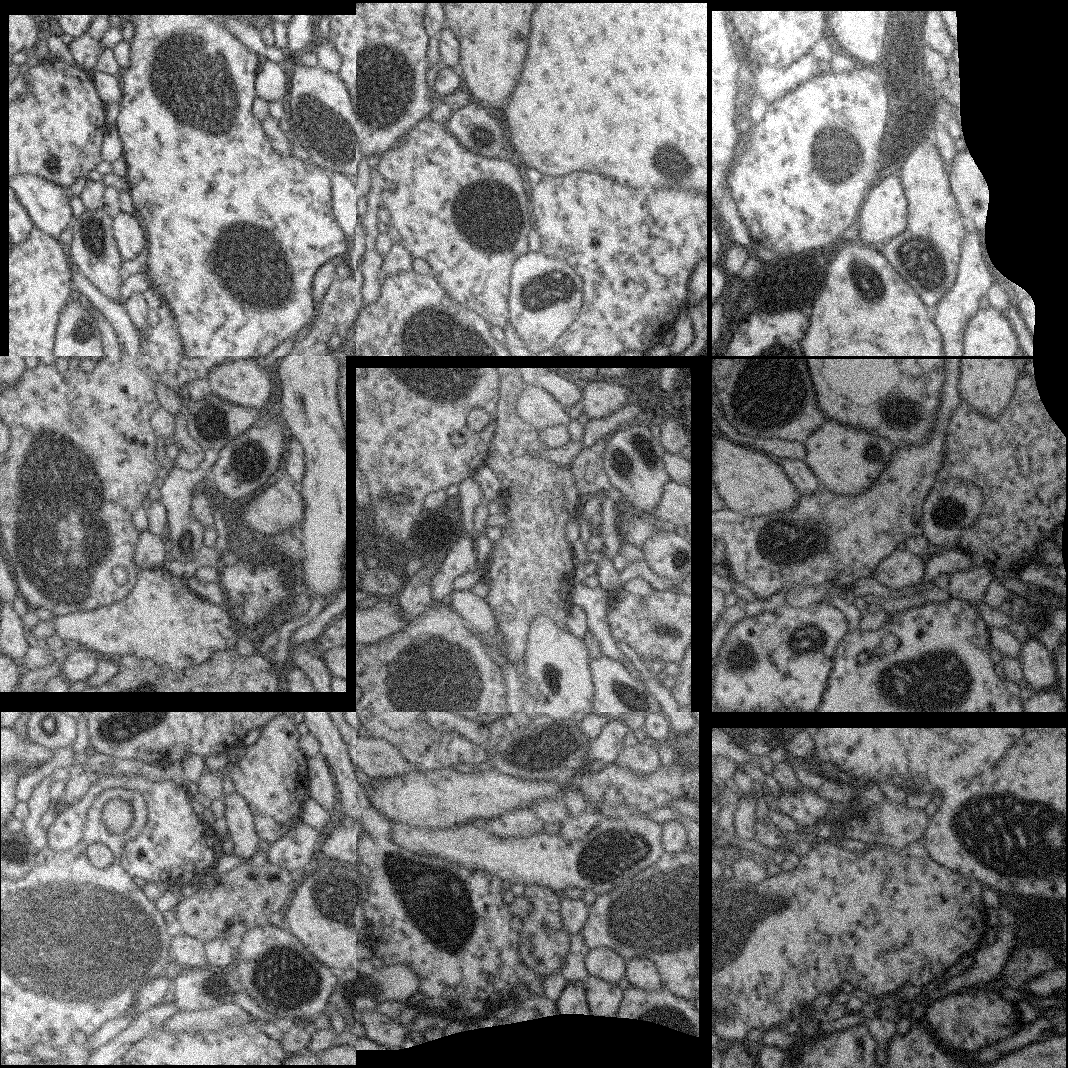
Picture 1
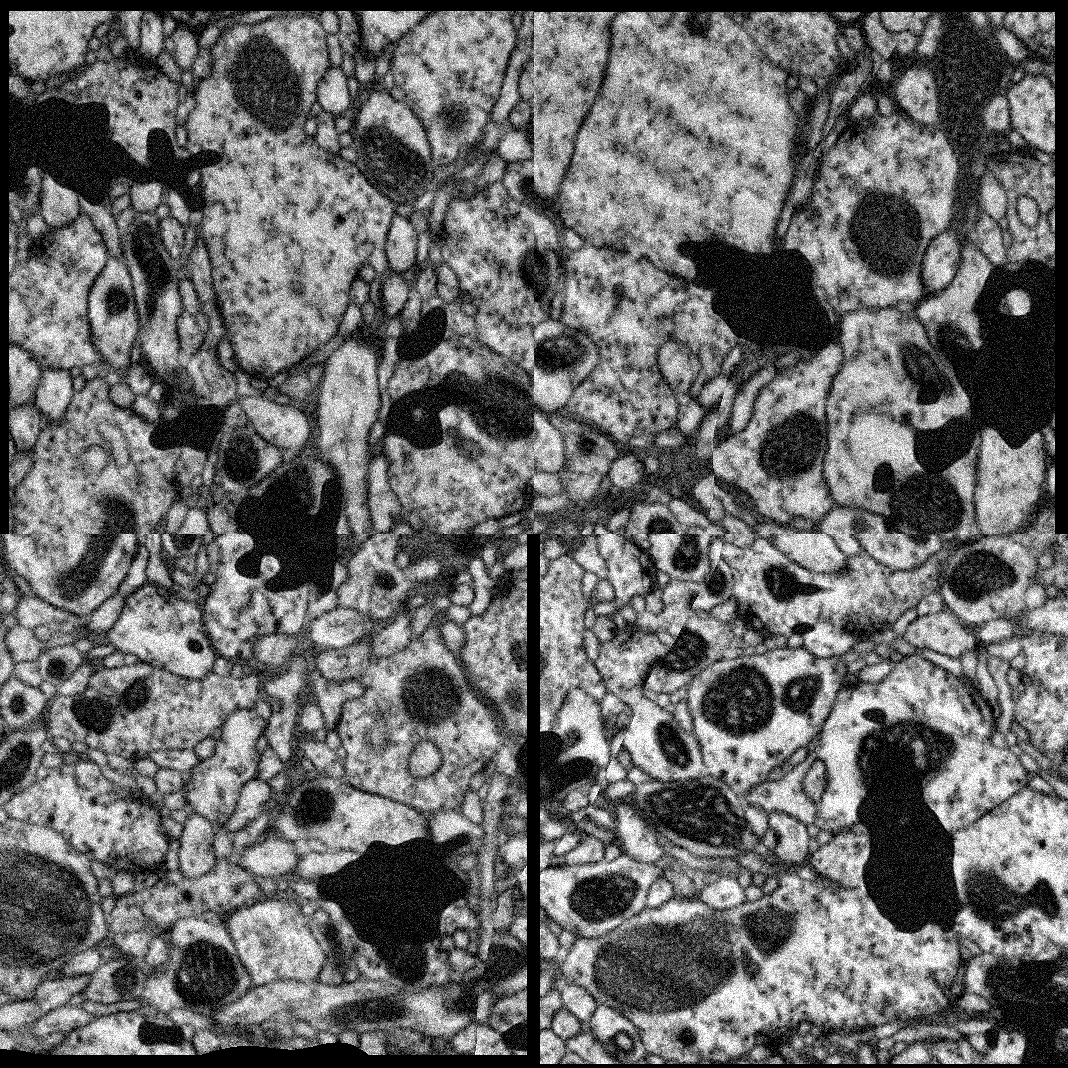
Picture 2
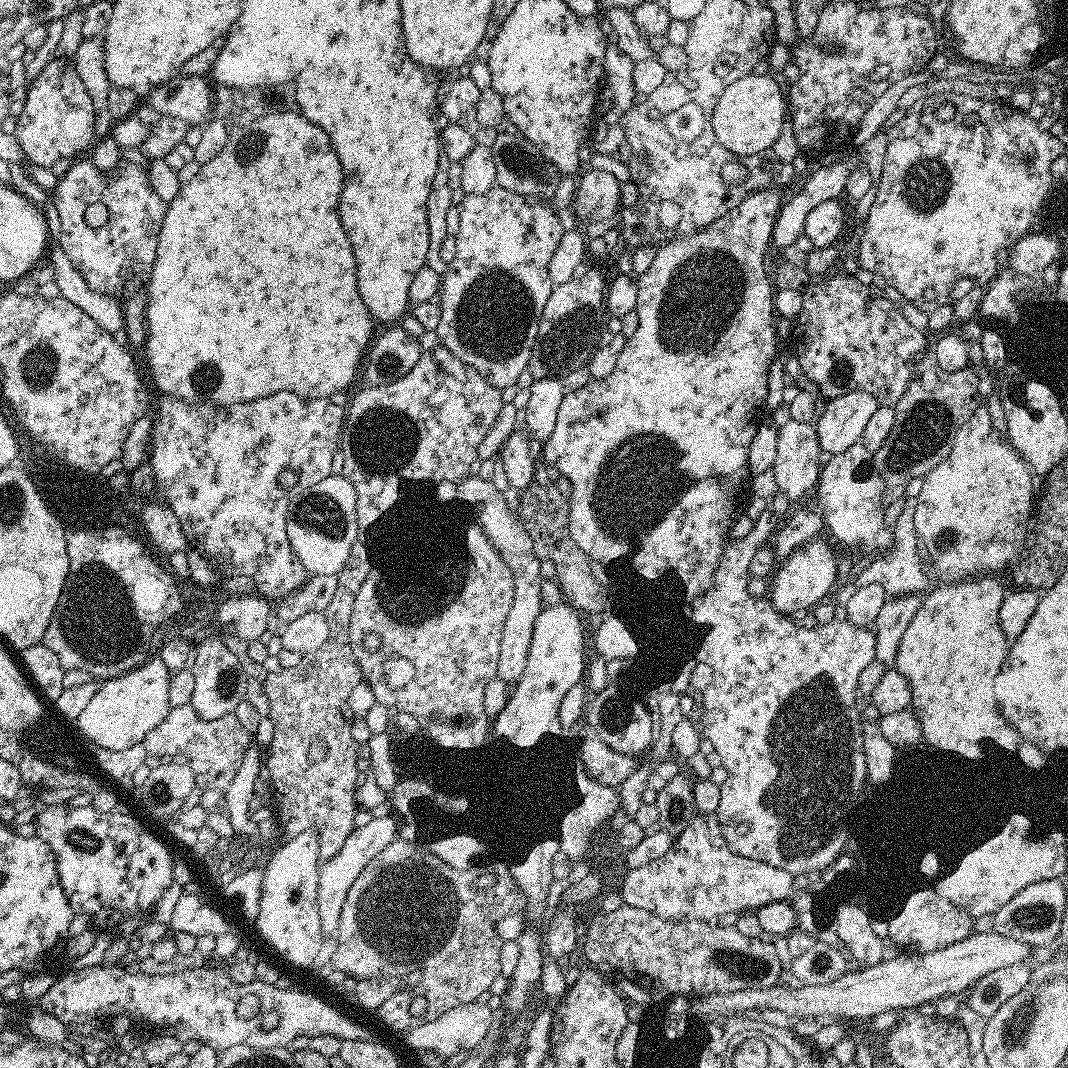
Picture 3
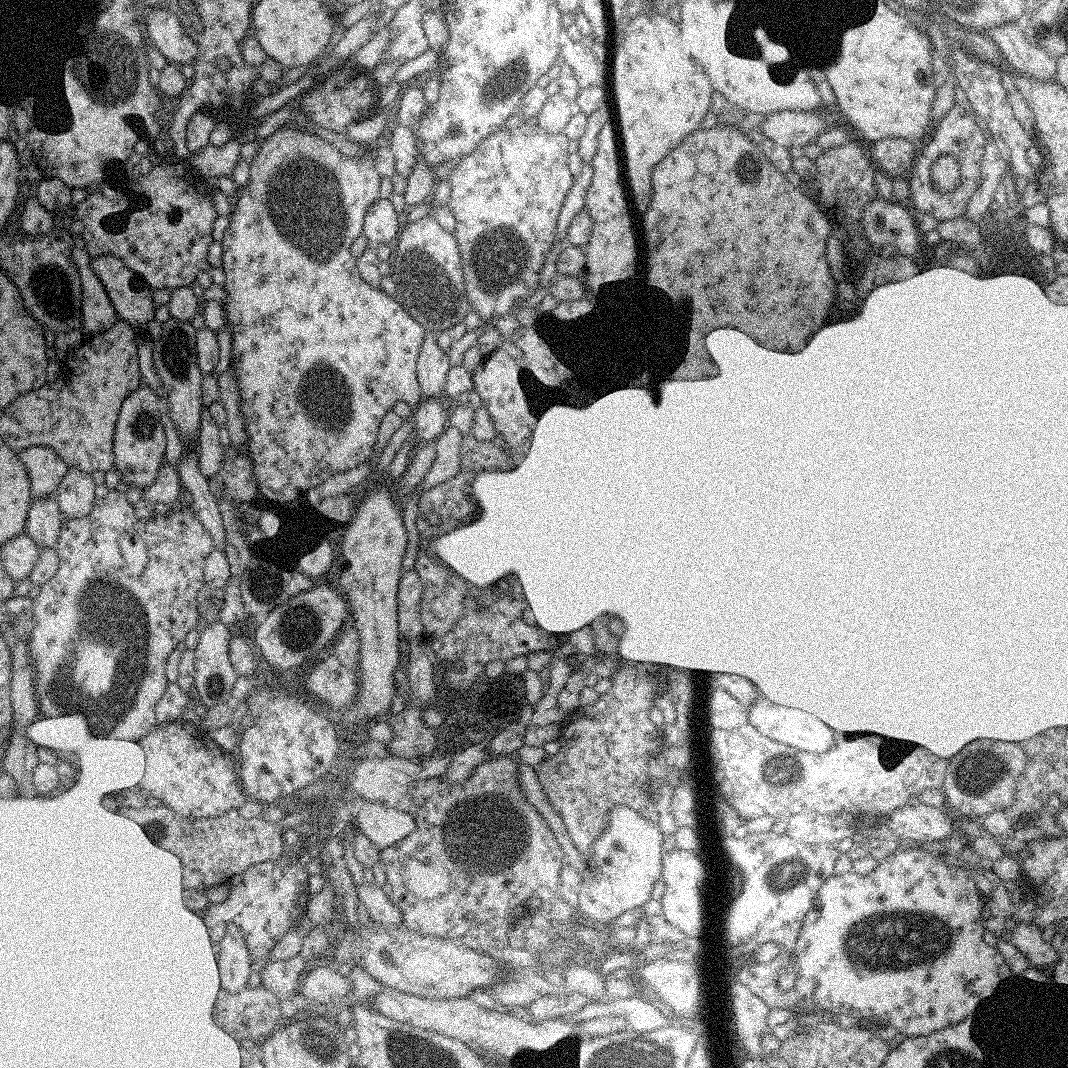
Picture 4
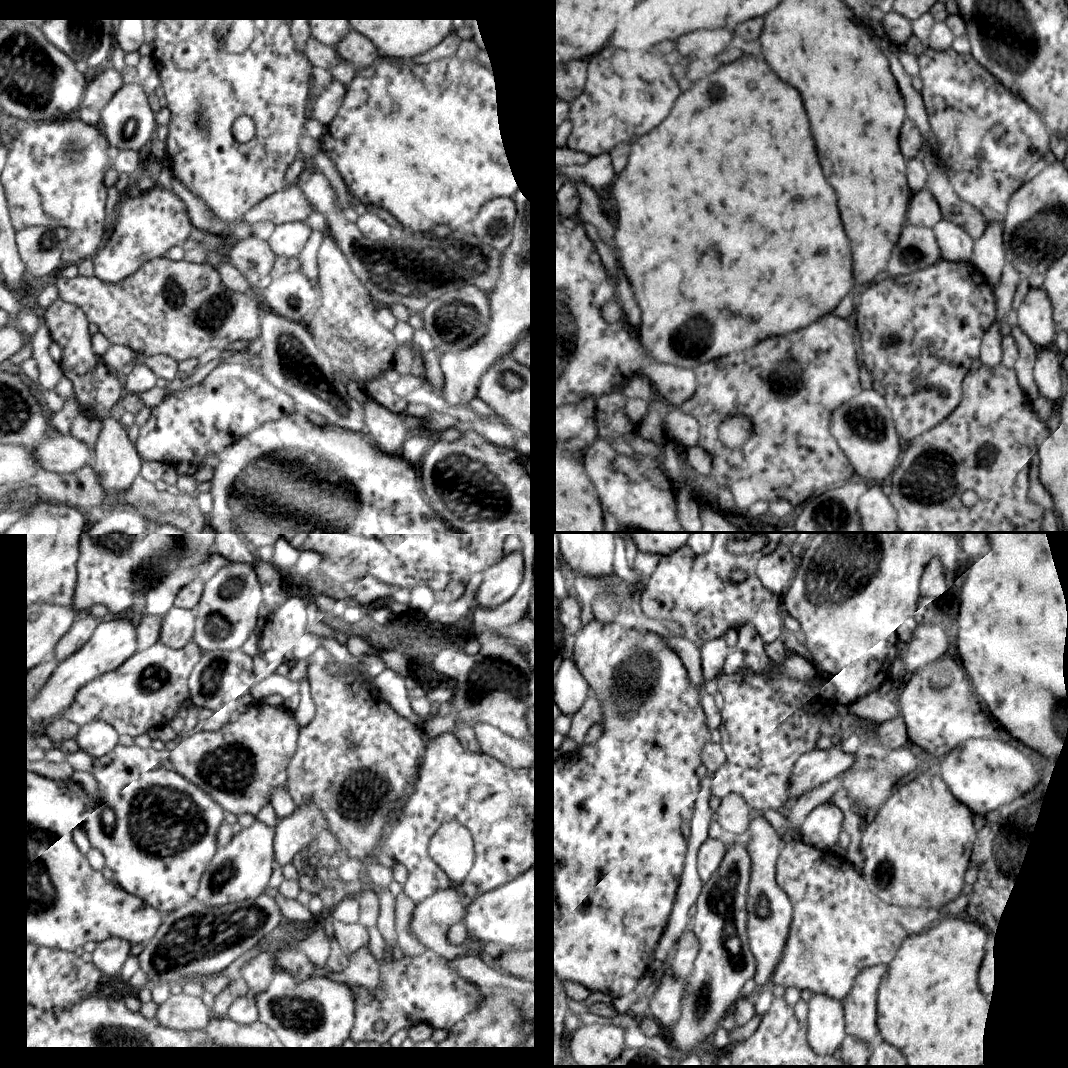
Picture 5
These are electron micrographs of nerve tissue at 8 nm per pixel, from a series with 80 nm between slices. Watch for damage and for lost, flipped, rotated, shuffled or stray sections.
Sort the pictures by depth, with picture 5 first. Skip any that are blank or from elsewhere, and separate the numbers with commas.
5, 2, 4, 1, 3

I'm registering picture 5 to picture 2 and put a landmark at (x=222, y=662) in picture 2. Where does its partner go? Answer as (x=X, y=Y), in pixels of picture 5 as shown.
(x=87, y=260)

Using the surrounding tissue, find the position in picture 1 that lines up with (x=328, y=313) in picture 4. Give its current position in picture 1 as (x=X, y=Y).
(x=240, y=180)

